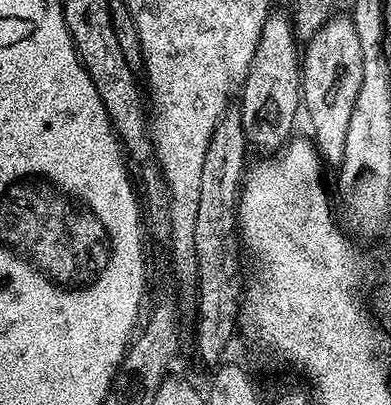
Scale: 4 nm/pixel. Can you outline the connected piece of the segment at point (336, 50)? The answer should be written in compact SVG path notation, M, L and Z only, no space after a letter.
M331 16L302 49L302 105L306 113L308 109L308 117L312 120L314 144L320 150L321 158L333 167L344 160L346 133L350 117L354 115L358 91L362 91L364 74L357 22L340 16Z

